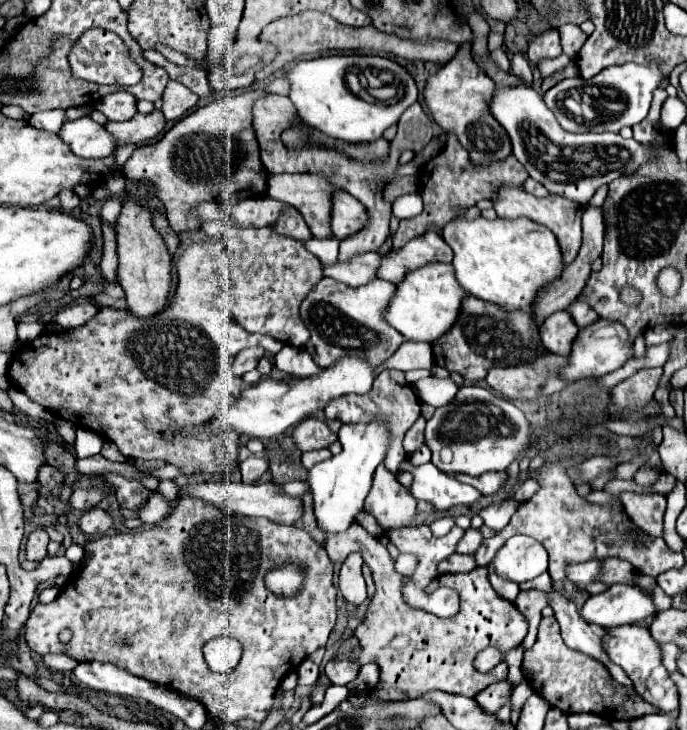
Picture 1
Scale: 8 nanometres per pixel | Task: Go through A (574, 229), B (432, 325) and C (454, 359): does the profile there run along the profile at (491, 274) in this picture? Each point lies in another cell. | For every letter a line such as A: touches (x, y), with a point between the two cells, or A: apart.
A: touches (544, 226)
B: touches (457, 280)
C: touches (497, 303)

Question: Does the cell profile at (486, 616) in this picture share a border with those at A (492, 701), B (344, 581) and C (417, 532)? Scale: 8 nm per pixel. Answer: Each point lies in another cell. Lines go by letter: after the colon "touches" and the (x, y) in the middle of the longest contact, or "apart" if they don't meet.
A: touches (490, 685)
B: touches (355, 552)
C: touches (405, 599)

